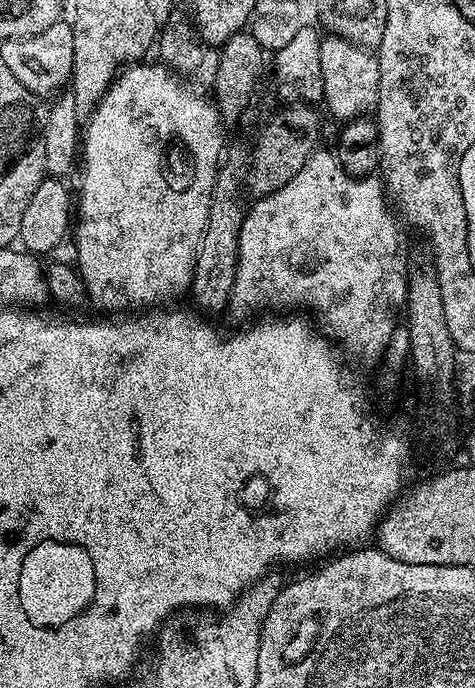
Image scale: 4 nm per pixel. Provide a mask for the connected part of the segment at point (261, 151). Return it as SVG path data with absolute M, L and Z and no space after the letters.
M290 104L281 109L281 112L261 130L252 152L250 148L246 192L249 192L252 198L269 196L271 192L286 186L286 182L290 182L290 178L294 178L294 174L298 174L298 170L306 166L306 158L310 158L319 145L316 143L320 140L320 116L315 107Z

